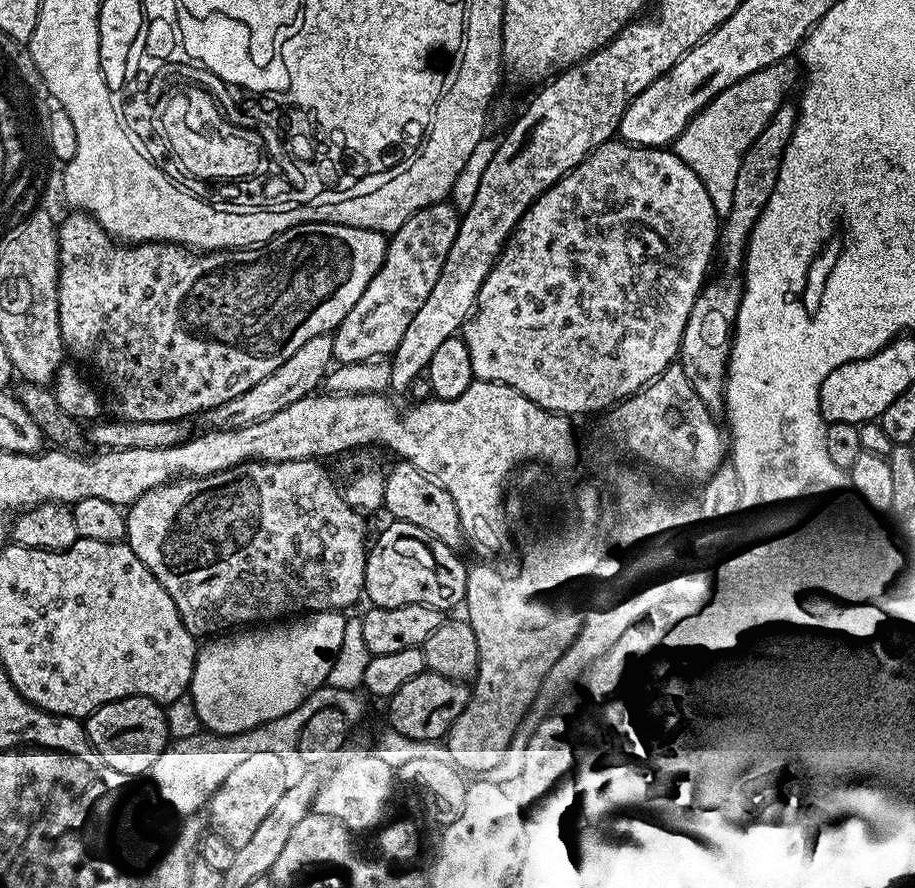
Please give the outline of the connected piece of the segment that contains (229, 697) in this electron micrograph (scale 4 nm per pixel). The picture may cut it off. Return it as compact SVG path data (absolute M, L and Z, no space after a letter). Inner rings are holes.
M340 610L318 612L291 622L276 622L271 626L252 626L231 634L212 638L196 653L196 665L190 685L194 710L198 710L201 725L217 736L233 736L250 730L262 722L270 722L294 710L315 688L321 687L330 674L332 659L342 646L345 613Z

